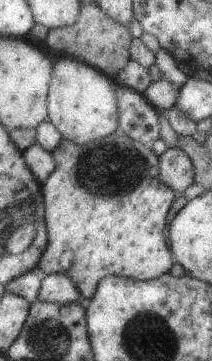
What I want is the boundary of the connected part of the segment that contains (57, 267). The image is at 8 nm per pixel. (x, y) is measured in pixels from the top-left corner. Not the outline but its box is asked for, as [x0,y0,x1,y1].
[37,131,177,303]

